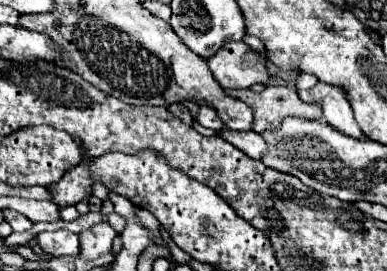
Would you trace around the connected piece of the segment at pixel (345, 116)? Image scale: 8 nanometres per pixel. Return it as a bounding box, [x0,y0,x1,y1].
[298,82,364,138]

